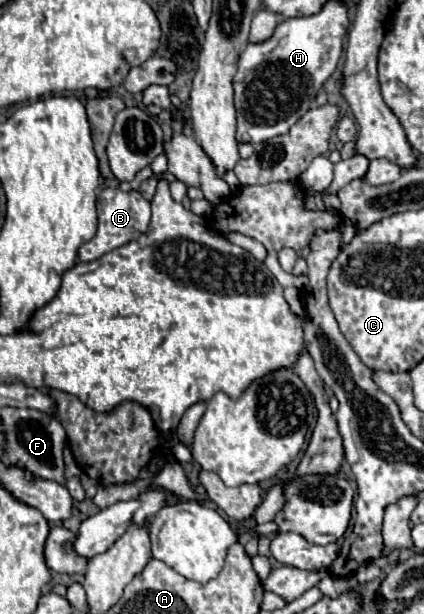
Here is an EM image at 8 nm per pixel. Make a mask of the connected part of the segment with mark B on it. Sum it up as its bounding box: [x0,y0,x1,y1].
[78,188,150,262]

